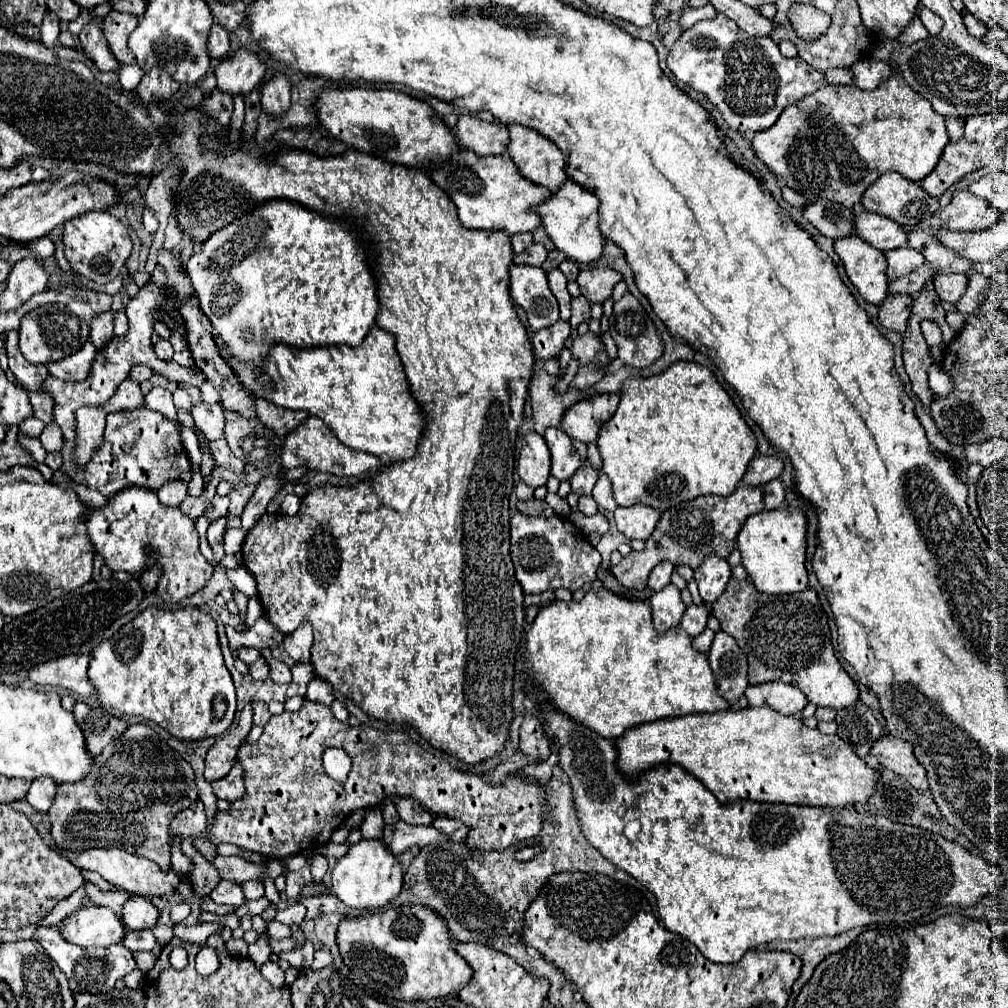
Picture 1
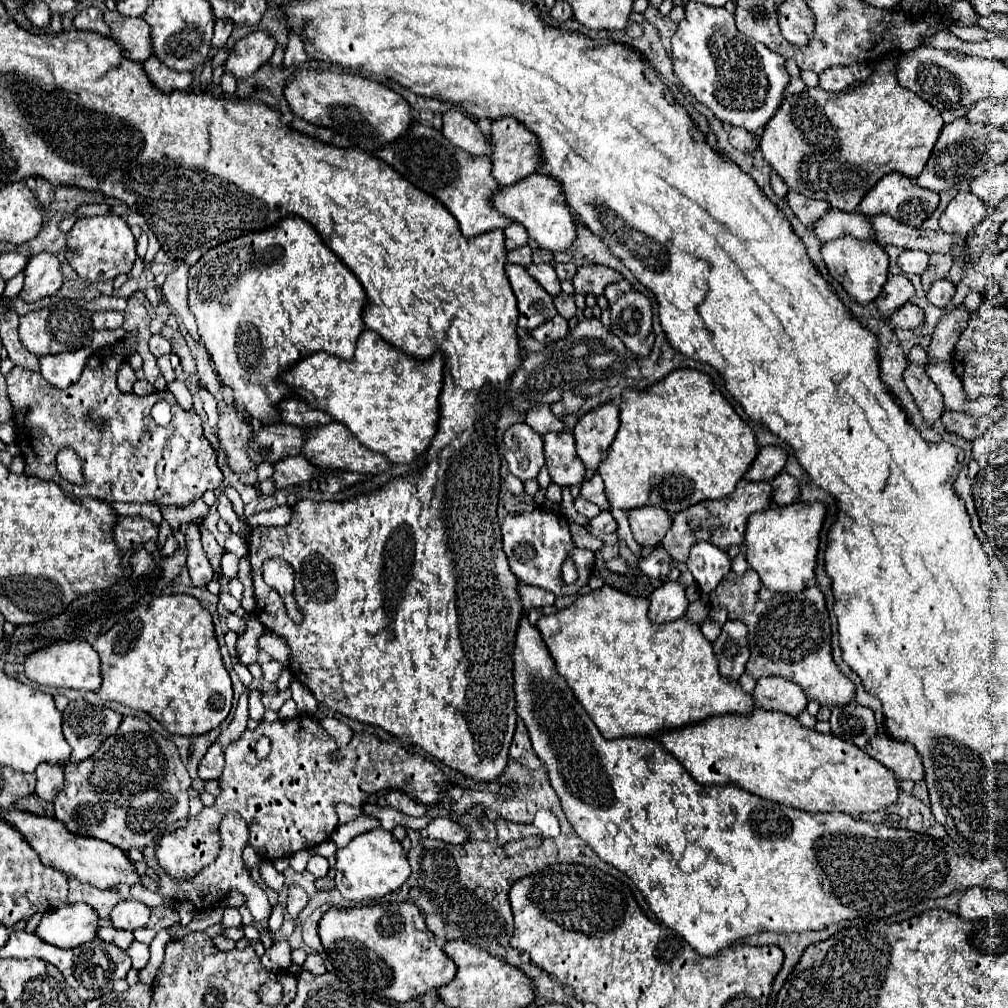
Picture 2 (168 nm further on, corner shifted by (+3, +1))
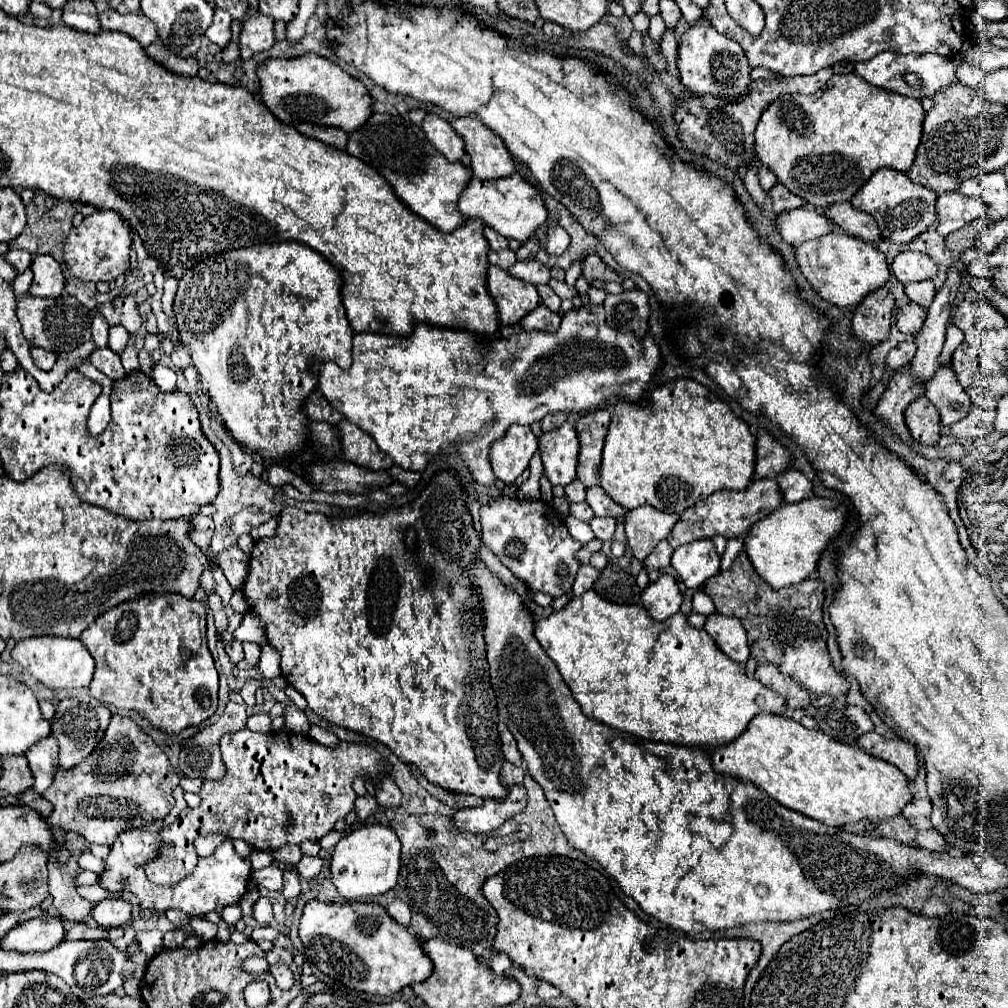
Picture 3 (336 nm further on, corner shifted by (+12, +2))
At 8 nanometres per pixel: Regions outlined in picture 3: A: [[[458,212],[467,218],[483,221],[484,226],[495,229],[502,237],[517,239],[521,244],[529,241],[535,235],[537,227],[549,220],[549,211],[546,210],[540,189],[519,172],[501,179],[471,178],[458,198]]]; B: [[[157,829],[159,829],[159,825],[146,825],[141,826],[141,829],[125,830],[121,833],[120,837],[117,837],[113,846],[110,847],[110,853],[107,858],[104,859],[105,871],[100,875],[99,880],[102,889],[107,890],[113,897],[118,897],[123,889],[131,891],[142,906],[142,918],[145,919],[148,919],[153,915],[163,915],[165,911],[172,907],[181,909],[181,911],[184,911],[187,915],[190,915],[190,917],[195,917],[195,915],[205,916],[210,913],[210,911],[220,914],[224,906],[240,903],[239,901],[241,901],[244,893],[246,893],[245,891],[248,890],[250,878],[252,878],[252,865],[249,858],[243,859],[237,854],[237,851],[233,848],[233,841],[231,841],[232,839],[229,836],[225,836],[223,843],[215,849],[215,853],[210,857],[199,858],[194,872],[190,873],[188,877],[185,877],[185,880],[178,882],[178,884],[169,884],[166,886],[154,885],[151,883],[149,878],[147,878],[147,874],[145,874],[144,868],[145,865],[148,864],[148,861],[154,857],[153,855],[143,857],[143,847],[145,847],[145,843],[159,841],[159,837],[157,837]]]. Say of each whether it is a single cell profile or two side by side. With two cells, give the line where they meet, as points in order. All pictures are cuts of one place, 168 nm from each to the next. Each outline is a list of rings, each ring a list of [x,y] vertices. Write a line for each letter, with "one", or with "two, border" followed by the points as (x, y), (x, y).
A: one
B: one

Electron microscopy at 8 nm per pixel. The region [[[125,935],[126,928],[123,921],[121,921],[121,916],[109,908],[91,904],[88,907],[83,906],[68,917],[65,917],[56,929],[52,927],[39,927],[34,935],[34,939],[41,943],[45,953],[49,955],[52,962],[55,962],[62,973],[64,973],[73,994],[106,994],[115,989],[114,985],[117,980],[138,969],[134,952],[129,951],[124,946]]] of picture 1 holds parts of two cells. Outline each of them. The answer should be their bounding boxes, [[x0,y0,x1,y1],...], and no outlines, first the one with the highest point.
[[58,904,126,948],[34,927,138,994]]

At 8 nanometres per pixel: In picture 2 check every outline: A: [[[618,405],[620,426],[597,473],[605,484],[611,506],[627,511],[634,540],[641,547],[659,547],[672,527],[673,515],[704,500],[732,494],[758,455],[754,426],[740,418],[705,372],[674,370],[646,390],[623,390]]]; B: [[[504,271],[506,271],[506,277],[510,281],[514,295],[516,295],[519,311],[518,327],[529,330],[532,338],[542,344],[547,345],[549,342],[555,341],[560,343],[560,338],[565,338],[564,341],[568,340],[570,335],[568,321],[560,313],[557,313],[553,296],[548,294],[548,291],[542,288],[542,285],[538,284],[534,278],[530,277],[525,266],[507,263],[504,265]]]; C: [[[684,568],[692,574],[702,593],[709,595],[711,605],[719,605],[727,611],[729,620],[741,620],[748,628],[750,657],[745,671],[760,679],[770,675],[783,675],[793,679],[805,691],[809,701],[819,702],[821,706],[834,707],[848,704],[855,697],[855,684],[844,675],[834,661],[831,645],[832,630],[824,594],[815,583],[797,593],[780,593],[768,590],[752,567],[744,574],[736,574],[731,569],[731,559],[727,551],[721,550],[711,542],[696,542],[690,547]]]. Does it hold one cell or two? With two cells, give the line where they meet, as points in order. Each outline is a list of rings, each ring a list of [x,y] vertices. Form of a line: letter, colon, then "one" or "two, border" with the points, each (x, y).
A: two, border (626, 510), (646, 505), (657, 505), (662, 507), (671, 516)
B: two, border (557, 313), (543, 321), (530, 331)
C: two, border (731, 569), (709, 592), (709, 595)

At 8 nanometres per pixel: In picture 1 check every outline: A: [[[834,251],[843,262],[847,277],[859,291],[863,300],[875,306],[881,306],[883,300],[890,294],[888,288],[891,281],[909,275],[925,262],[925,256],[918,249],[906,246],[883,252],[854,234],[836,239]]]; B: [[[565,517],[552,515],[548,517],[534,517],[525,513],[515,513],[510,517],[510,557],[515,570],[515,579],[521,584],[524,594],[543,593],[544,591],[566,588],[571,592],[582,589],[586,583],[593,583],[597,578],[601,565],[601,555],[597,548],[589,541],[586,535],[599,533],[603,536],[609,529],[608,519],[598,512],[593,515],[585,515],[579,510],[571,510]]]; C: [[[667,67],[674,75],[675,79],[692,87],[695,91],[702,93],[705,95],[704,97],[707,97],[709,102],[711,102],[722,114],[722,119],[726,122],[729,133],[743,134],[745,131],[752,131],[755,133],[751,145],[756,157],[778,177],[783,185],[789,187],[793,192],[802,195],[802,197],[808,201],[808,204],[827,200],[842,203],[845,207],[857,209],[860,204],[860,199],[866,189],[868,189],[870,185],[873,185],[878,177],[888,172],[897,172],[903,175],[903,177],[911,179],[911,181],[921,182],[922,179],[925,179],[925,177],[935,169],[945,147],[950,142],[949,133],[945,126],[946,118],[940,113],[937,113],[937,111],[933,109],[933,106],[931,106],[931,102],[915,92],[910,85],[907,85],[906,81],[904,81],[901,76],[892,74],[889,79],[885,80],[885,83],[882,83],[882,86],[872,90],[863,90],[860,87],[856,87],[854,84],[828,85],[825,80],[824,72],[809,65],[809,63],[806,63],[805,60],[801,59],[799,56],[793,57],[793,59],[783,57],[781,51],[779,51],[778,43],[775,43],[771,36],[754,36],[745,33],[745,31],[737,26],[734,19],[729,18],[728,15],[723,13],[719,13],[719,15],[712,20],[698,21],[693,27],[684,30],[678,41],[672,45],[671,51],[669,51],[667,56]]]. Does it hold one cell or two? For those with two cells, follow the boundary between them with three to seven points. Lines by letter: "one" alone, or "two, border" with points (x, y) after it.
A: two, border (884, 252), (886, 260), (885, 276), (889, 282)
B: two, border (566, 517), (576, 528), (585, 536)
C: two, border (827, 84), (817, 88), (800, 101), (788, 105), (776, 121), (767, 129), (754, 132)

